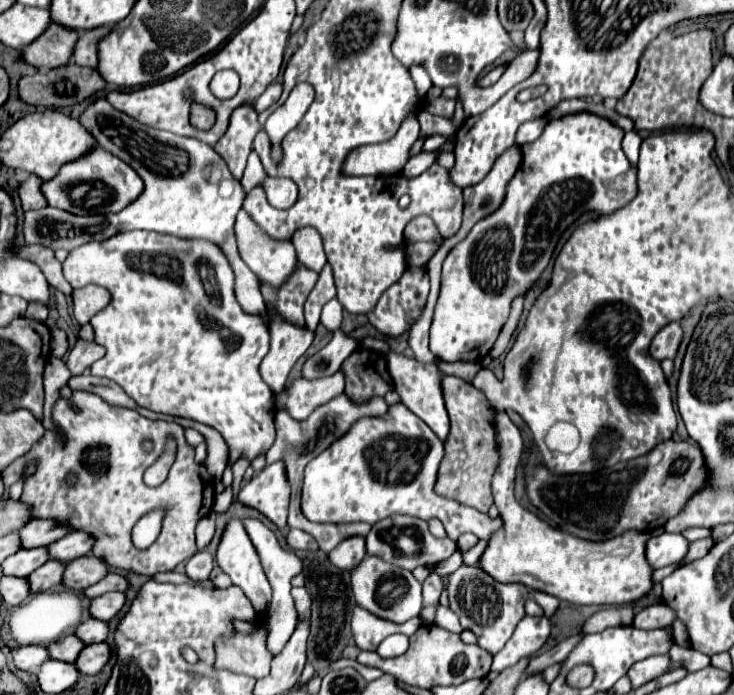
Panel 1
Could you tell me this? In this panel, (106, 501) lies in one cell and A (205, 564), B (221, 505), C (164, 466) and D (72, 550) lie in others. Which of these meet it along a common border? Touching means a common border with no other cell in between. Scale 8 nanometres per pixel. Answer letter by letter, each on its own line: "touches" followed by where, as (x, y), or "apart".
A: touches (193, 555)
B: touches (212, 505)
C: touches (156, 460)
D: touches (89, 534)

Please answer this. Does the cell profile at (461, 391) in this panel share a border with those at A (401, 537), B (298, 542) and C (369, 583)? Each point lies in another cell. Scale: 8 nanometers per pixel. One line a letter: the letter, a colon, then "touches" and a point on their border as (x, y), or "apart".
A: apart
B: apart
C: apart

